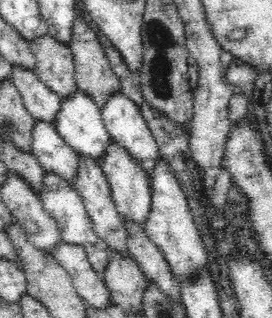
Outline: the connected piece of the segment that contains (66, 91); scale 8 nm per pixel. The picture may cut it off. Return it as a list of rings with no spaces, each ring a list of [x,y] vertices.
[[[49,33],[36,37],[29,44],[36,63],[35,74],[60,100],[68,99],[76,91],[75,63],[68,43],[56,41]]]

